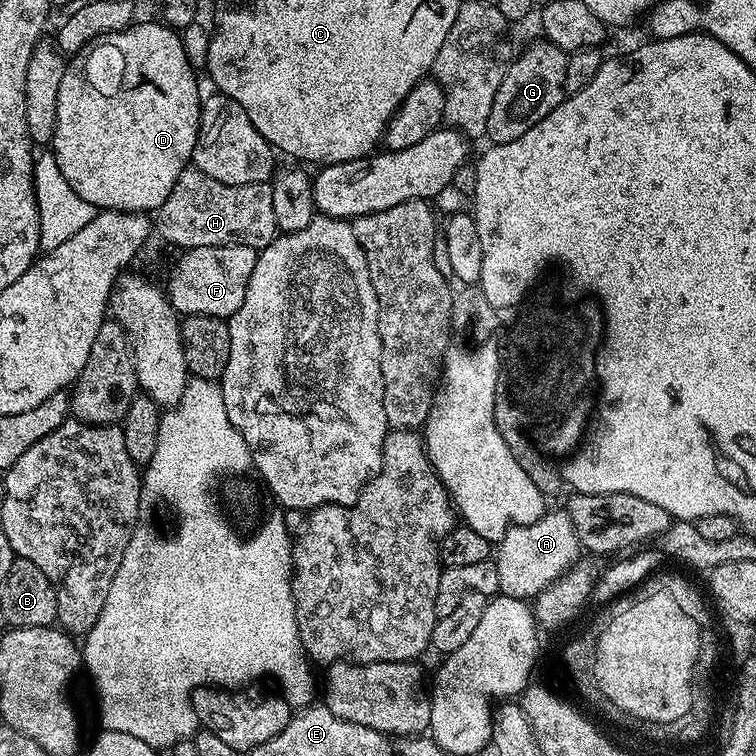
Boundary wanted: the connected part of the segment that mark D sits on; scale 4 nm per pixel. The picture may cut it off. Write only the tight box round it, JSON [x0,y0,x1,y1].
[50,22,202,213]

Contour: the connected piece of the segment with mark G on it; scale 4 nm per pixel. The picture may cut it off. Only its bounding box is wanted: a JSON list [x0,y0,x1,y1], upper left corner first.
[486,40,569,144]

